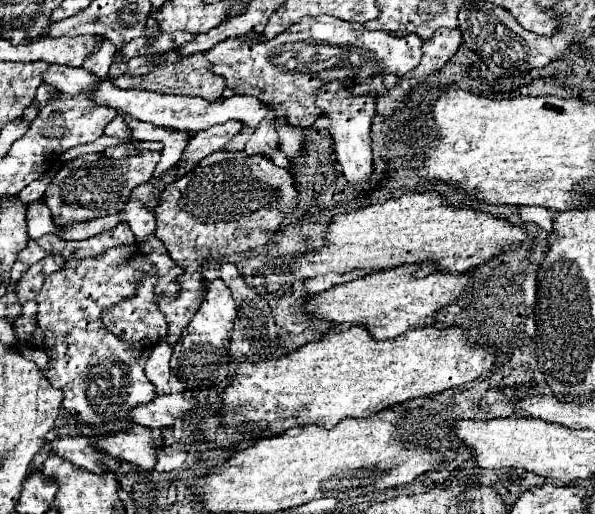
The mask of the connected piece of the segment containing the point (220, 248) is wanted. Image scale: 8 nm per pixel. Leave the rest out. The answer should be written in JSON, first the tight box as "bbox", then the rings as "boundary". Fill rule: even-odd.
{"bbox":[154,151,298,347],"boundary":[[[228,151],[210,153],[208,157],[204,157],[204,161],[200,161],[184,177],[180,177],[174,183],[170,183],[168,187],[164,187],[164,191],[160,193],[158,205],[154,209],[156,235],[158,235],[158,239],[162,239],[162,243],[166,243],[166,249],[168,249],[172,261],[184,269],[182,277],[178,277],[180,287],[182,287],[180,295],[176,299],[160,299],[160,311],[166,315],[166,321],[170,327],[168,337],[166,337],[166,343],[170,347],[172,347],[172,343],[174,345],[178,343],[178,339],[184,333],[184,327],[192,319],[192,313],[196,313],[202,303],[200,289],[204,287],[204,281],[202,281],[204,263],[208,259],[218,259],[218,257],[226,257],[230,253],[250,251],[250,249],[266,245],[278,231],[278,225],[282,223],[282,219],[288,213],[292,213],[296,209],[296,205],[298,205],[298,191],[294,187],[292,175],[286,173],[284,167],[274,165],[266,157],[248,157],[244,153],[228,153]]]}

